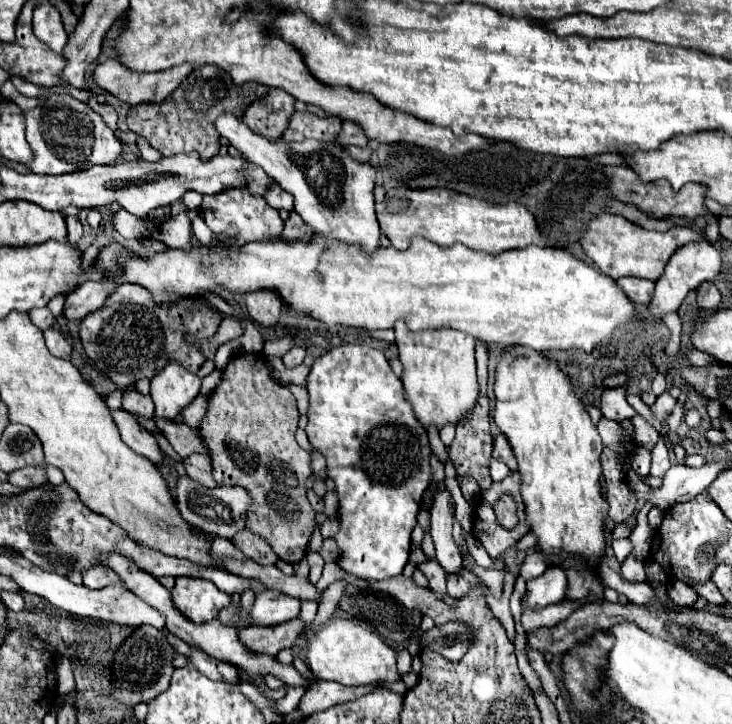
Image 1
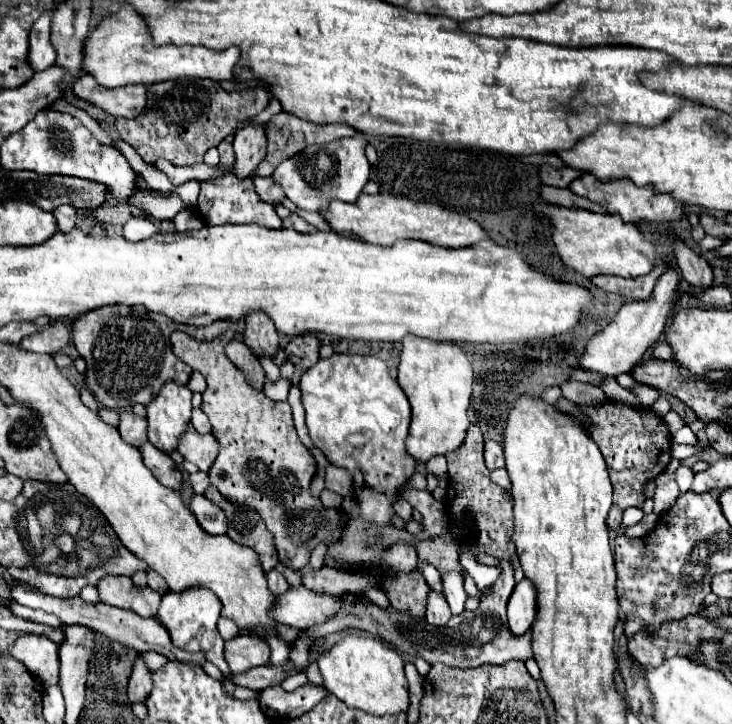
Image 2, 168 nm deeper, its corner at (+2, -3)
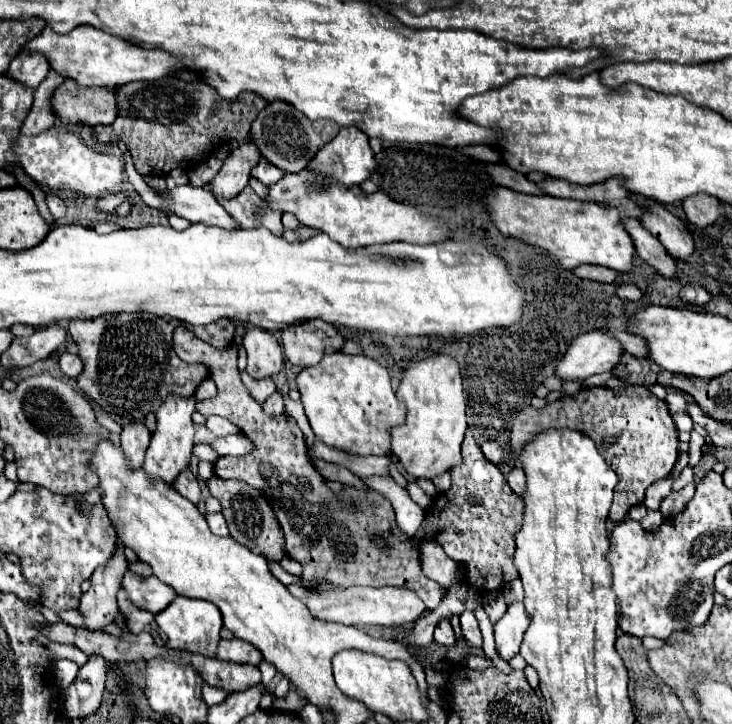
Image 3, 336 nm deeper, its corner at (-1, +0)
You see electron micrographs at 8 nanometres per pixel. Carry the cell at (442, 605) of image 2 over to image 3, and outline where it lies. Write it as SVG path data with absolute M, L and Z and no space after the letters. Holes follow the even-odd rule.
M441 620L435 628L435 642L445 646L445 648L451 648L455 644L455 634L453 634L453 628L449 624L449 620Z

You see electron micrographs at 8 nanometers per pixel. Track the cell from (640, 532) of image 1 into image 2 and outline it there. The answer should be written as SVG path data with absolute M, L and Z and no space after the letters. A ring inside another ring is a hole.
M674 480L670 481L664 486L656 487L655 490L653 512L659 516L671 509L680 495L677 483L673 482Z

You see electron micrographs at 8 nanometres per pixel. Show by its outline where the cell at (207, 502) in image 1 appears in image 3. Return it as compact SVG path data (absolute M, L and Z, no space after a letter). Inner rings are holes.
M207 514L205 516L207 522L209 522L209 528L215 536L227 536L229 530L227 530L227 524L225 524L225 518L221 514Z

